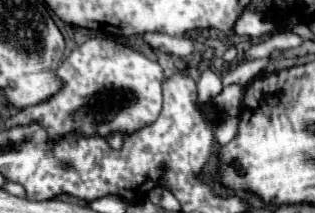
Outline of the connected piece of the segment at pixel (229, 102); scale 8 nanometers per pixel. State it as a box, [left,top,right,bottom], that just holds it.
[213,84,243,116]

